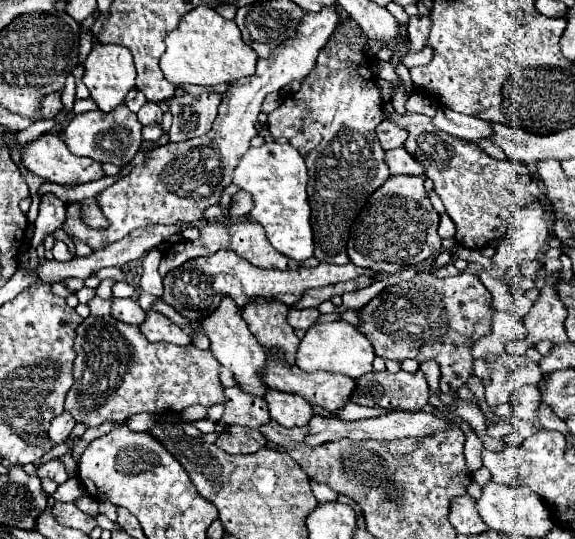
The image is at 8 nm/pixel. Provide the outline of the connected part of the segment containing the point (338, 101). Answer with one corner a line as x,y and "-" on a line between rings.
353,20
345,22
339,32
321,48
317,64
301,82
299,92
285,98
281,106
269,114
271,136
285,136
307,162
307,194
315,236
313,254
319,262
327,264
349,262
349,222
357,218
359,206
367,202
369,194
389,178
389,168
383,162
385,150
375,138
375,126
383,120
383,102
375,72
359,46
365,36

